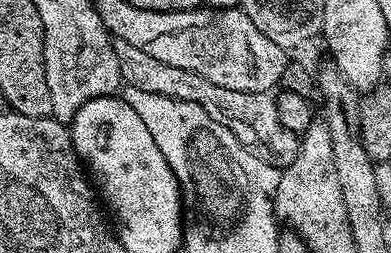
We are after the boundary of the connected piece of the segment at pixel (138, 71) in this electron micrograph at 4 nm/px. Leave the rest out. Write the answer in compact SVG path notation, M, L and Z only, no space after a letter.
M113 39L113 51L117 54L121 82L125 87L143 89L143 93L155 93L163 97L181 99L184 103L194 103L211 117L211 121L219 121L248 151L253 151L263 161L271 166L284 169L295 161L301 148L301 140L291 129L283 129L279 125L277 100L272 94L260 91L259 93L239 93L239 89L223 89L223 85L211 85L207 77L199 77L199 73L191 73L187 69L175 69L175 65L166 65L140 49L127 45L127 41Z

